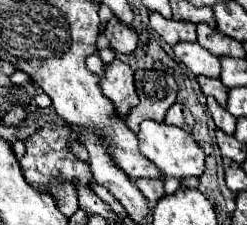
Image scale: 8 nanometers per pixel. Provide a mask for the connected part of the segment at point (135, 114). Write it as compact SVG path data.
M136 70L134 82L140 96L140 104L126 114L126 124L130 130L138 132L142 120L164 120L166 110L176 100L178 86L174 78L162 70Z

